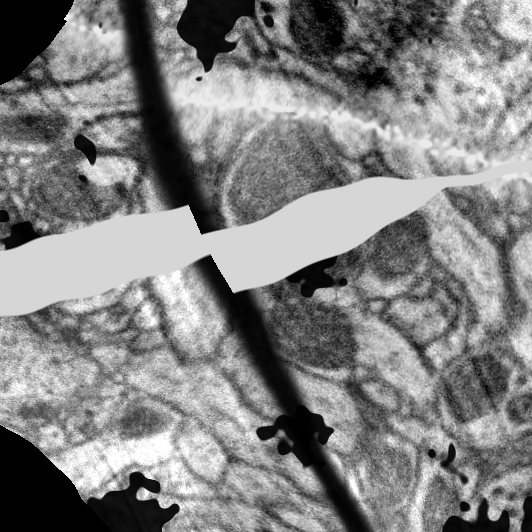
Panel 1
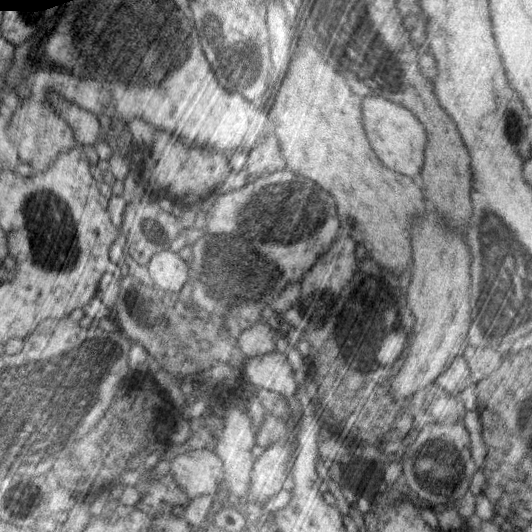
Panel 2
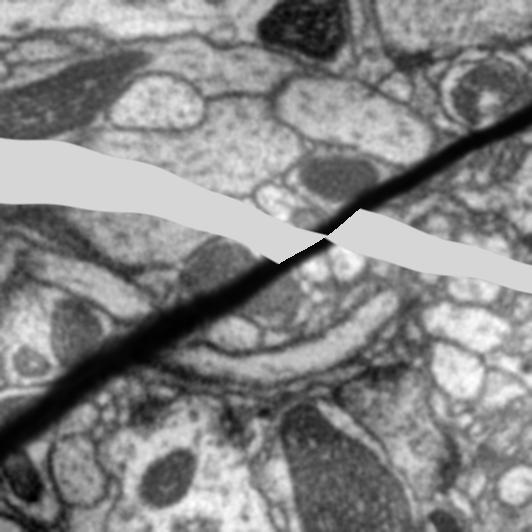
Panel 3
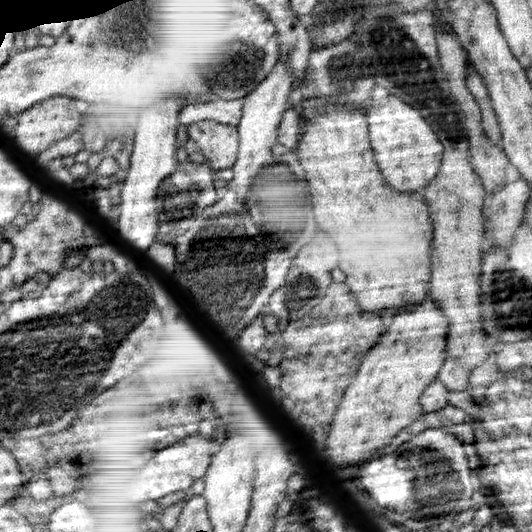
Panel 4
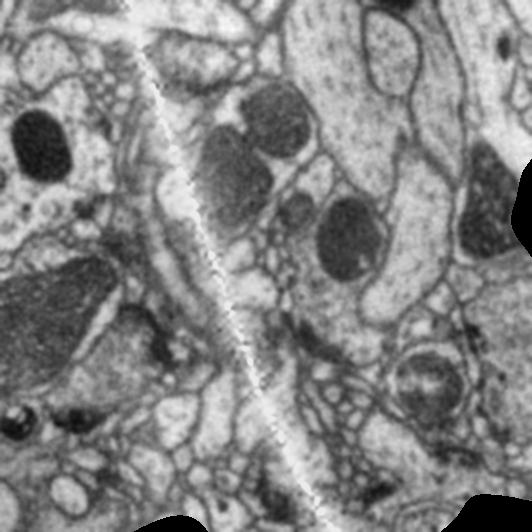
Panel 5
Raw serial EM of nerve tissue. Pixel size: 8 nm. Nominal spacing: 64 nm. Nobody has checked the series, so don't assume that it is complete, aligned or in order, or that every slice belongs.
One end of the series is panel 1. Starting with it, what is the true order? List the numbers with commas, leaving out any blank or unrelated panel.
1, 4, 3, 5, 2

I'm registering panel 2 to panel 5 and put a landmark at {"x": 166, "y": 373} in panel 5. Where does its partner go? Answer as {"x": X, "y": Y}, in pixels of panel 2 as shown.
{"x": 175, "y": 434}

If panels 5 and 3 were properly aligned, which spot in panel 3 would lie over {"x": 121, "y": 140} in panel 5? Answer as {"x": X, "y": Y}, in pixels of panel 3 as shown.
{"x": 168, "y": 383}

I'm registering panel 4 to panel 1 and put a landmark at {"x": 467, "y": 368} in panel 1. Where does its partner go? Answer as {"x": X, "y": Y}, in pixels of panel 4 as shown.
{"x": 220, "y": 84}

